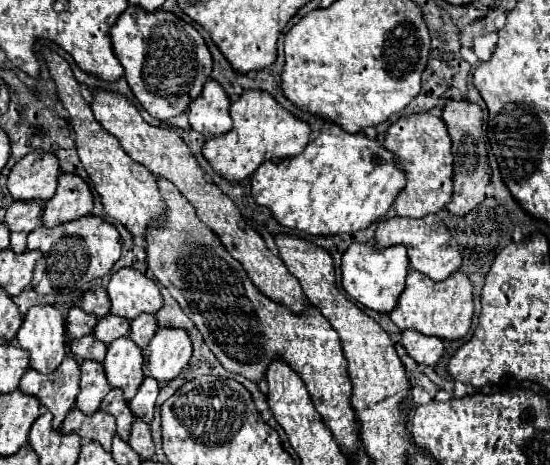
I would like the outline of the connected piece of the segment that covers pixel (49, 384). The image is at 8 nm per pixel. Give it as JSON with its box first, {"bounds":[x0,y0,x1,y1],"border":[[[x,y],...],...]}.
{"bounds":[19,355,81,427],"border":[[[65,355],[53,373],[45,375],[29,367],[21,377],[19,389],[27,395],[39,397],[41,405],[53,413],[53,427],[61,427],[65,415],[75,405],[79,393],[79,377],[81,369],[77,359],[73,355]]]}

